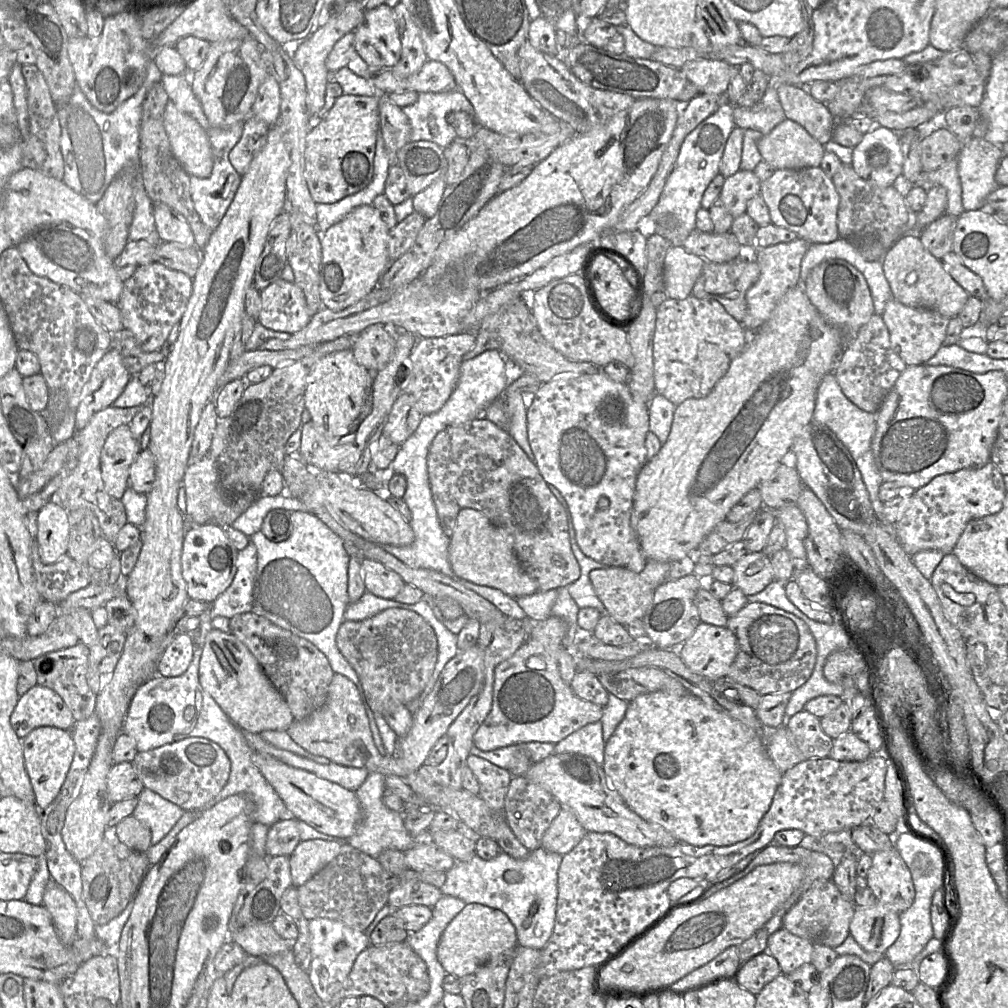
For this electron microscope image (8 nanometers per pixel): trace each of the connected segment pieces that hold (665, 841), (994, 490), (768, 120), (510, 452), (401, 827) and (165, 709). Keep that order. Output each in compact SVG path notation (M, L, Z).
M552 753L533 763L525 777L549 791L562 805L570 809L586 831L612 833L628 844L638 847L670 847L678 840L662 826L648 822L635 813L610 785L603 769L595 760L578 753Z
M988 461L979 468L963 468L936 476L923 487L908 491L908 507L903 517L893 525L893 533L904 552L911 559L923 550L952 553L968 522L1001 510L1007 492L1003 476Z
M771 78L760 102L752 107L734 106L733 118L735 127L755 130L762 136L769 134L786 119L778 99L776 85L771 85Z
M486 418L448 427L434 438L428 453L427 468L439 522L447 537L451 539L460 511L473 509L512 534L516 556L524 571L538 584L538 591L567 587L579 578L580 568L571 550L565 511L550 492L535 462L529 460L506 429Z
M370 773L365 782L355 792L360 804L362 820L354 835L347 839L348 844L377 859L387 849L406 852L417 844L417 839L412 837L405 828L405 816L401 812L390 810L384 804L383 794L385 789L385 776L380 773Z
M197 630L189 634L193 641L193 658L186 672L177 677L153 675L140 685L128 706L123 732L134 739L138 752L190 737L202 737L215 742L229 757L231 772L226 785L209 805L228 796L242 794L253 802L254 822L271 827L281 820L292 818L280 796L253 763L252 755L255 751L249 746L242 730L227 717L199 682L200 659L207 634L196 637Z

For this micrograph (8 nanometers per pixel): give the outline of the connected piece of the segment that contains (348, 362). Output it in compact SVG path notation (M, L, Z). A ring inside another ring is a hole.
M352 349L332 353L313 366L307 377L305 408L316 429L327 440L340 440L358 418L371 381L372 373L356 361Z

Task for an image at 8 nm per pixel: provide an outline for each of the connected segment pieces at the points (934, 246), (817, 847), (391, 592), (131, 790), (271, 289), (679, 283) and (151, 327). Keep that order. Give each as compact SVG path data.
M944 213L920 232L919 238L923 246L939 260L952 251L957 218Z
M851 830L829 832L823 835L806 834L799 846L826 854L832 859L835 867L846 853L855 854L858 858L863 853L852 840Z
M362 559L362 571L366 591L380 598L394 599L406 584L399 574L374 560Z
M132 762L113 764L107 778L108 797L112 804L138 797L143 789L144 785Z
M279 278L261 291L258 322L278 332L294 334L311 320L305 295L294 282Z
M672 245L663 264L664 290L668 298L687 298L702 273L706 260L687 252L682 245Z
M156 261L139 267L124 281L117 305L124 330L134 335L142 350L153 352L161 349L173 326L180 323L191 296L192 285L192 278L185 273Z

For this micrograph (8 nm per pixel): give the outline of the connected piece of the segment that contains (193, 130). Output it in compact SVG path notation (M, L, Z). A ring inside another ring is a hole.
M170 100L164 110L164 127L172 152L183 169L192 176L209 177L213 153L207 130Z

